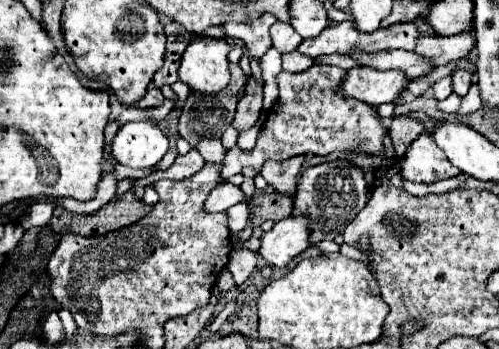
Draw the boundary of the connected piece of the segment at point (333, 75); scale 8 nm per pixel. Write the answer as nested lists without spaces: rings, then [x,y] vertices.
[[[313,65],[307,71],[291,75],[281,71],[277,75],[279,99],[267,111],[267,119],[259,131],[255,149],[247,153],[233,147],[221,161],[221,177],[229,179],[241,173],[243,167],[261,171],[261,165],[267,159],[283,161],[295,155],[329,155],[333,151],[383,155],[383,139],[389,135],[387,125],[383,125],[383,119],[375,107],[341,95],[337,91],[337,87],[341,87],[341,79],[345,79],[345,69],[331,65]]]

